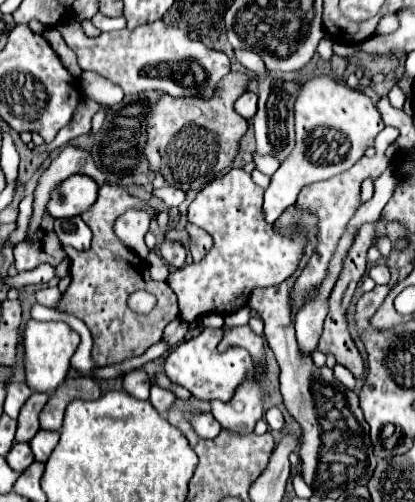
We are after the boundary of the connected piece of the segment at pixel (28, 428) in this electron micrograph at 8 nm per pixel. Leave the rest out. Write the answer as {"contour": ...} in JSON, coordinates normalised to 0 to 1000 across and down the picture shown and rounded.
{"contour":[[[77,783],[77,791],[67,795],[67,803],[58,803],[48,831],[43,831],[43,859],[39,859],[39,878],[72,878],[92,859],[96,859],[96,843],[92,843],[92,827],[101,819],[101,811],[111,807],[116,787],[106,783]]]}

